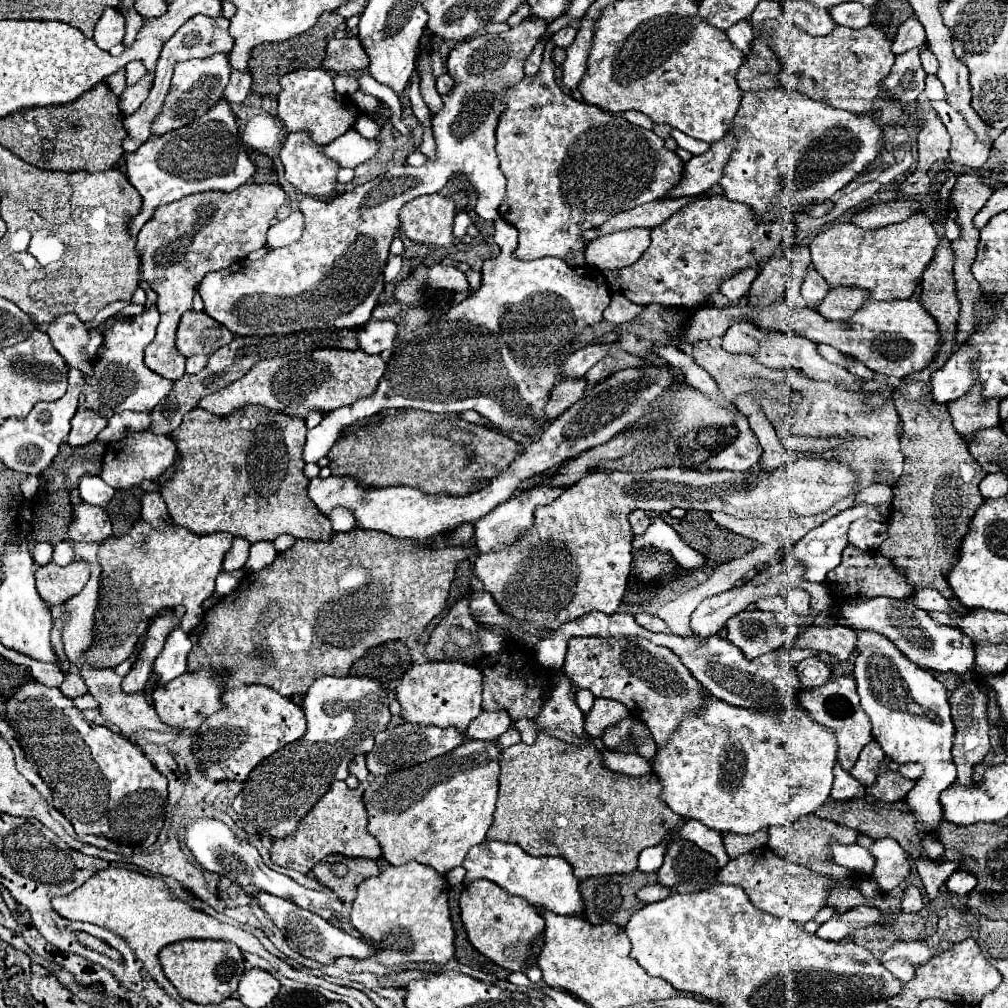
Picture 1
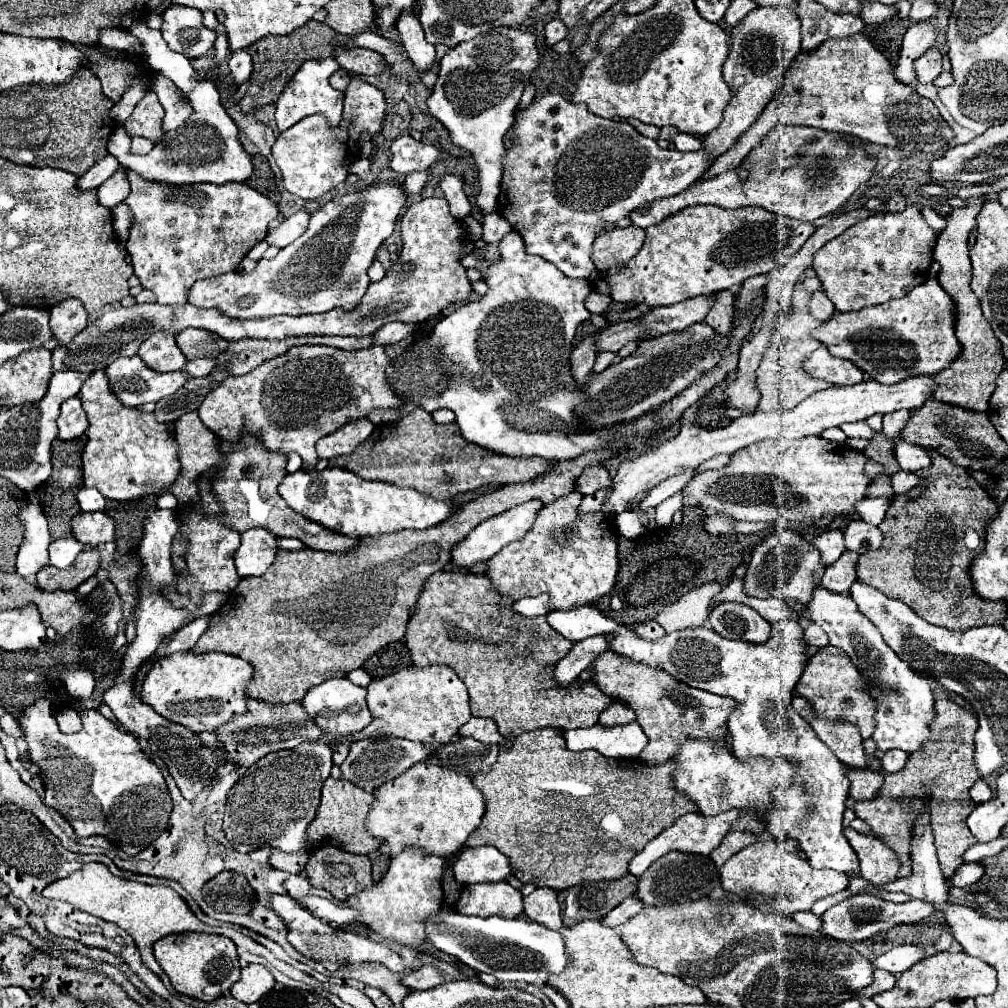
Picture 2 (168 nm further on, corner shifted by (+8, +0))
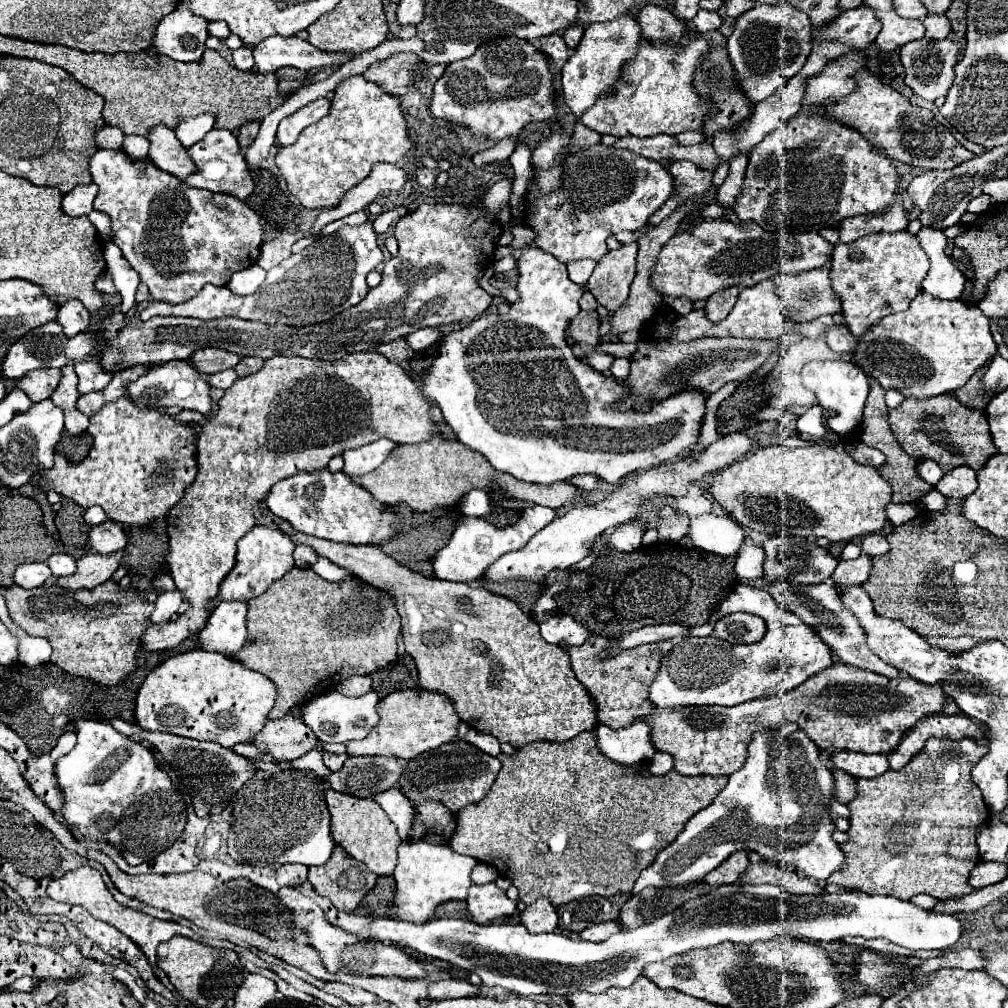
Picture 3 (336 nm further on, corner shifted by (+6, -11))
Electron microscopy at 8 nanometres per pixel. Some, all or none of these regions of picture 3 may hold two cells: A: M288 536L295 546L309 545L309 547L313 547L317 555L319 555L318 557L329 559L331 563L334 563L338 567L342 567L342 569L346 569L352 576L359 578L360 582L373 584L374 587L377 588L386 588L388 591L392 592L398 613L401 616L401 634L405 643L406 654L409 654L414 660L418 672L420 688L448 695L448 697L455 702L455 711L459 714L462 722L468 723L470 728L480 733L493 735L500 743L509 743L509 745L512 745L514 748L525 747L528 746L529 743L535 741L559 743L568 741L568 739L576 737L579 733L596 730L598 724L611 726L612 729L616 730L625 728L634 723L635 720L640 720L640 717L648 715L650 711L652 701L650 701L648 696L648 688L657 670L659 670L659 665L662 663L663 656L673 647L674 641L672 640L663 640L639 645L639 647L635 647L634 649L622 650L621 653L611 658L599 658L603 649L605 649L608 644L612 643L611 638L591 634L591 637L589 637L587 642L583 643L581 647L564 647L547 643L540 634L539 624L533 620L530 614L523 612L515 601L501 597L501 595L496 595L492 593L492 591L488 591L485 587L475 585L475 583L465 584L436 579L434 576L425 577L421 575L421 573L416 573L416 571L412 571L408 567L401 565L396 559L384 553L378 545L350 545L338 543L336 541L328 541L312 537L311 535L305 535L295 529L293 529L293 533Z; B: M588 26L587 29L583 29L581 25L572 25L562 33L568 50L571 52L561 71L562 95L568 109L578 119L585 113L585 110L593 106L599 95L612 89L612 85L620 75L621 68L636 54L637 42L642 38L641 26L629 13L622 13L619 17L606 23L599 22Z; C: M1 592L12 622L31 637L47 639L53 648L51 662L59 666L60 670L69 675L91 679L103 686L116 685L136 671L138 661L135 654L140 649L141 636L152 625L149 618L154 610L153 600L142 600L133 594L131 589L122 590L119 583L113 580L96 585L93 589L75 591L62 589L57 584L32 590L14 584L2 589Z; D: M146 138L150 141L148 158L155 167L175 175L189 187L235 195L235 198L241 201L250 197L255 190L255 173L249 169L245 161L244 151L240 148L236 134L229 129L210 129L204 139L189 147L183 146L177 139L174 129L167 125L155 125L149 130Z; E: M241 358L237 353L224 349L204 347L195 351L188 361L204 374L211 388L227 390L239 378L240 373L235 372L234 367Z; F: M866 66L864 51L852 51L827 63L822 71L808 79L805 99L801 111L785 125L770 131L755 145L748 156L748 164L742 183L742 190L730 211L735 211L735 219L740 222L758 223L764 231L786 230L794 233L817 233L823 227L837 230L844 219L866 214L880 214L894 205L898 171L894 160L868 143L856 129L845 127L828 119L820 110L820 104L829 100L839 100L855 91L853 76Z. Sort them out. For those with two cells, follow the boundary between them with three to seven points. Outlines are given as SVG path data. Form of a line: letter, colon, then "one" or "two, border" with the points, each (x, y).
A: two, border (564, 647), (569, 655), (570, 667), (574, 675), (595, 702), (598, 723)
B: two, border (585, 29), (578, 44), (571, 53)
C: one
D: two, border (186, 147), (185, 150), (190, 156), (194, 170), (181, 179)
E: two, border (233, 368), (229, 367), (217, 372), (204, 374)
F: one

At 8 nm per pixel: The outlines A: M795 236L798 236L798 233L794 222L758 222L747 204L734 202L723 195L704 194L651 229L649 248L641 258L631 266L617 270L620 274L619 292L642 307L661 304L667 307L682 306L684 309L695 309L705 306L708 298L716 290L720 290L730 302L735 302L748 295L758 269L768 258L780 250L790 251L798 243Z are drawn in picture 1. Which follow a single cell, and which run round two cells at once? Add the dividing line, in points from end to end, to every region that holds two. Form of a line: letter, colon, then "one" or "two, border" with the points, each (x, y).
A: two, border (759, 267), (752, 264), (741, 269), (731, 275), (719, 287), (720, 289)

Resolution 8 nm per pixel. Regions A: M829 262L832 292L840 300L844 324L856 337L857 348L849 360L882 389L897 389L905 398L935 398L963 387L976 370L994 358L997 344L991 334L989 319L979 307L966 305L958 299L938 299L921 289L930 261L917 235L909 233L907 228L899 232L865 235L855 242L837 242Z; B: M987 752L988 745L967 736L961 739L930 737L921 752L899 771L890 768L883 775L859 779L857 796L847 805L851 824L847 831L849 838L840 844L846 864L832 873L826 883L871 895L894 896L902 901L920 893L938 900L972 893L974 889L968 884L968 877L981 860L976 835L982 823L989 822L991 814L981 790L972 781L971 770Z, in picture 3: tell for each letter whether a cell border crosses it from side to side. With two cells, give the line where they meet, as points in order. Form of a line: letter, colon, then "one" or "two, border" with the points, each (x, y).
A: two, border (922, 290), (905, 310), (887, 314), (856, 338)
B: one

